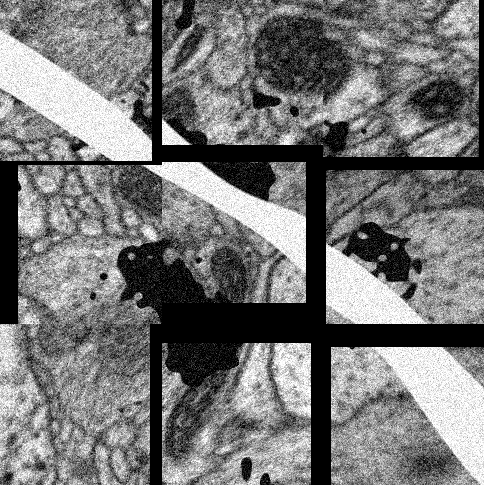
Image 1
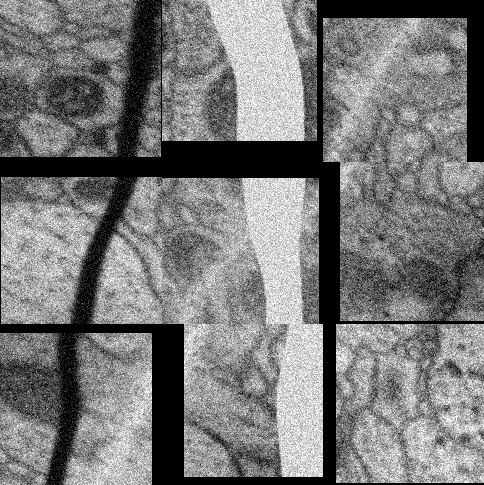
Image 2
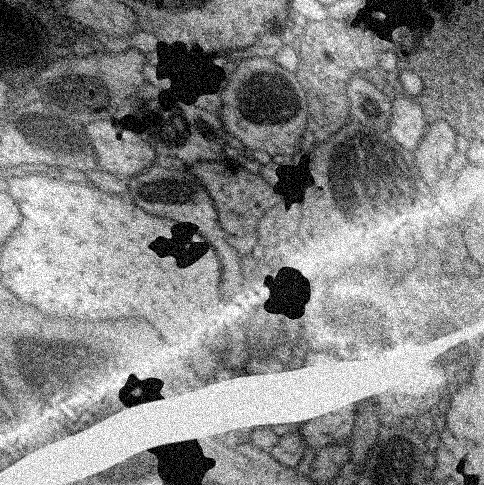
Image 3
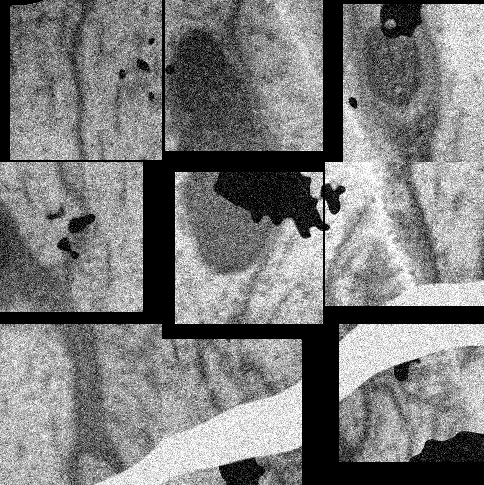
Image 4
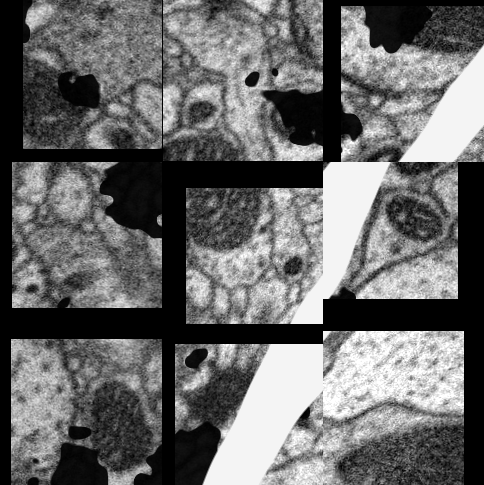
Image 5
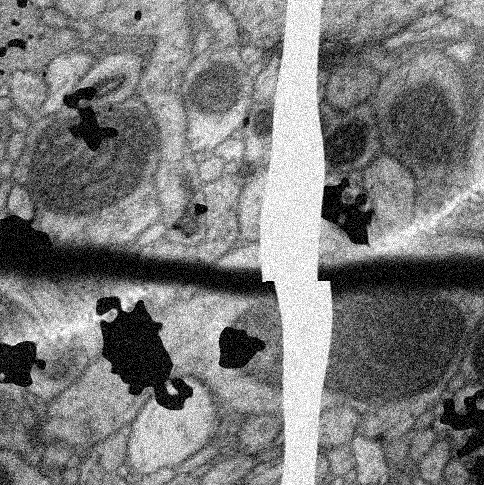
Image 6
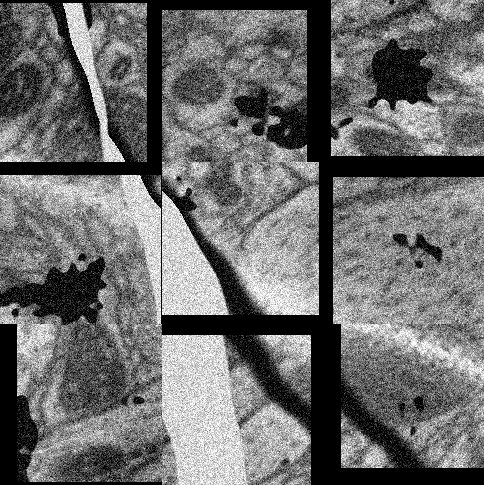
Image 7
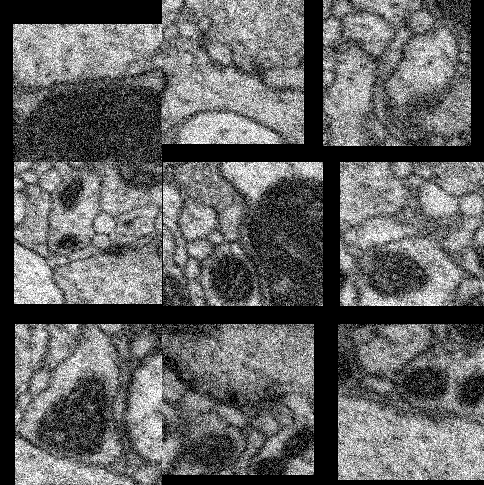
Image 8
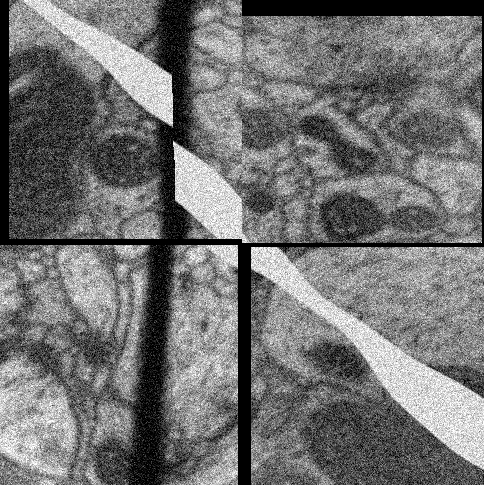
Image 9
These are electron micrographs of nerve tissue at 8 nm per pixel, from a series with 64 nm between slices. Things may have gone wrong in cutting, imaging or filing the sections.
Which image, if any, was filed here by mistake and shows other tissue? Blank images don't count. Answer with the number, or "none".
4

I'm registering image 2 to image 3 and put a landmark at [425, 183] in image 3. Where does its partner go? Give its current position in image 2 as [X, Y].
[354, 154]

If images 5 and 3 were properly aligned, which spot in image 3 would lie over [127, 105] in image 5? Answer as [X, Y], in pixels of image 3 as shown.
[466, 150]

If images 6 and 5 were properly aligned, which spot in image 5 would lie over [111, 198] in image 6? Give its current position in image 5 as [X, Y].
[234, 243]

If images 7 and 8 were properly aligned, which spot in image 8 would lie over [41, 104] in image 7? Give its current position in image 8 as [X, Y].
[206, 288]

